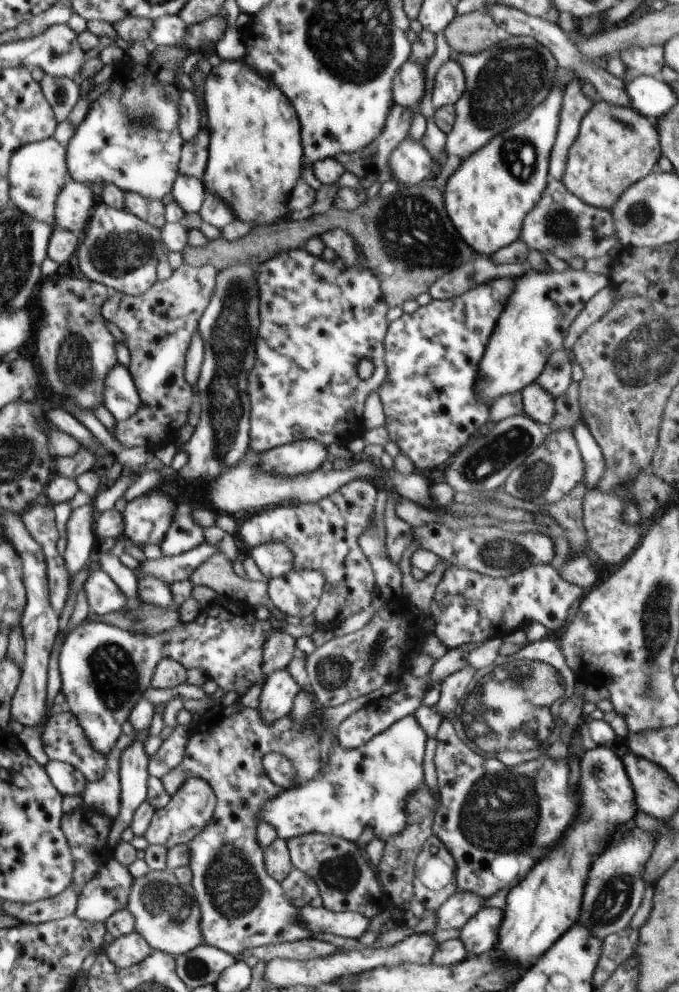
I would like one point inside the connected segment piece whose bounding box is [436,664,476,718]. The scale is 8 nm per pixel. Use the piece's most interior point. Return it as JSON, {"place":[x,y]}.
{"place":[452,689]}

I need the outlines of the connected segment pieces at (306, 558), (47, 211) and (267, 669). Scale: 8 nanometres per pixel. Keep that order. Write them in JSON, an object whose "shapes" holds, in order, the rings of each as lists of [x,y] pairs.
{"shapes":[[[[360,477],[314,504],[284,504],[256,514],[239,527],[238,534],[250,549],[272,541],[287,544],[295,556],[295,571],[305,567],[321,572],[325,578],[324,590],[312,616],[316,623],[328,624],[334,619],[340,623],[364,610],[371,602],[370,596],[376,591],[373,568],[356,537],[367,528],[374,514],[377,491],[372,480]]],[[[52,136],[20,147],[12,153],[9,162],[10,205],[53,229],[58,228],[55,221],[56,199],[68,177],[66,155],[67,149]]],[[[282,631],[272,633],[263,646],[262,670],[266,676],[286,669],[297,653],[295,638]]]]}

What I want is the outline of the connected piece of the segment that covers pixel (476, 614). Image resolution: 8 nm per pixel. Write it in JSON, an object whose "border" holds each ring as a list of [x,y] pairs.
{"border":[[[539,564],[502,578],[450,565],[437,585],[431,602],[433,634],[448,649],[463,644],[480,644],[494,637],[505,637],[529,622],[540,622],[548,630],[568,624],[574,607],[586,590],[564,580],[552,564]]]}

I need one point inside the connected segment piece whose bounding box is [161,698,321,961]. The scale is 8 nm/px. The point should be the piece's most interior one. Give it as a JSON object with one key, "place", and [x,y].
{"place":[242,907]}

